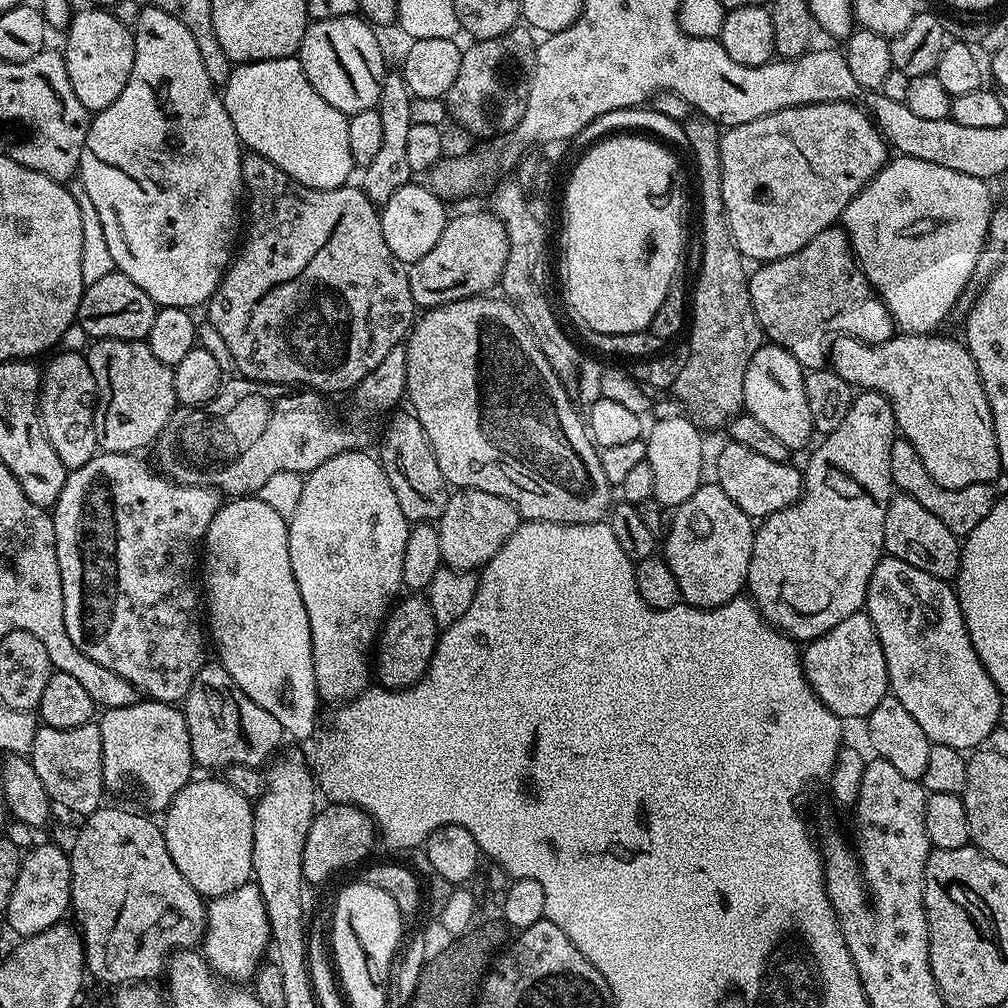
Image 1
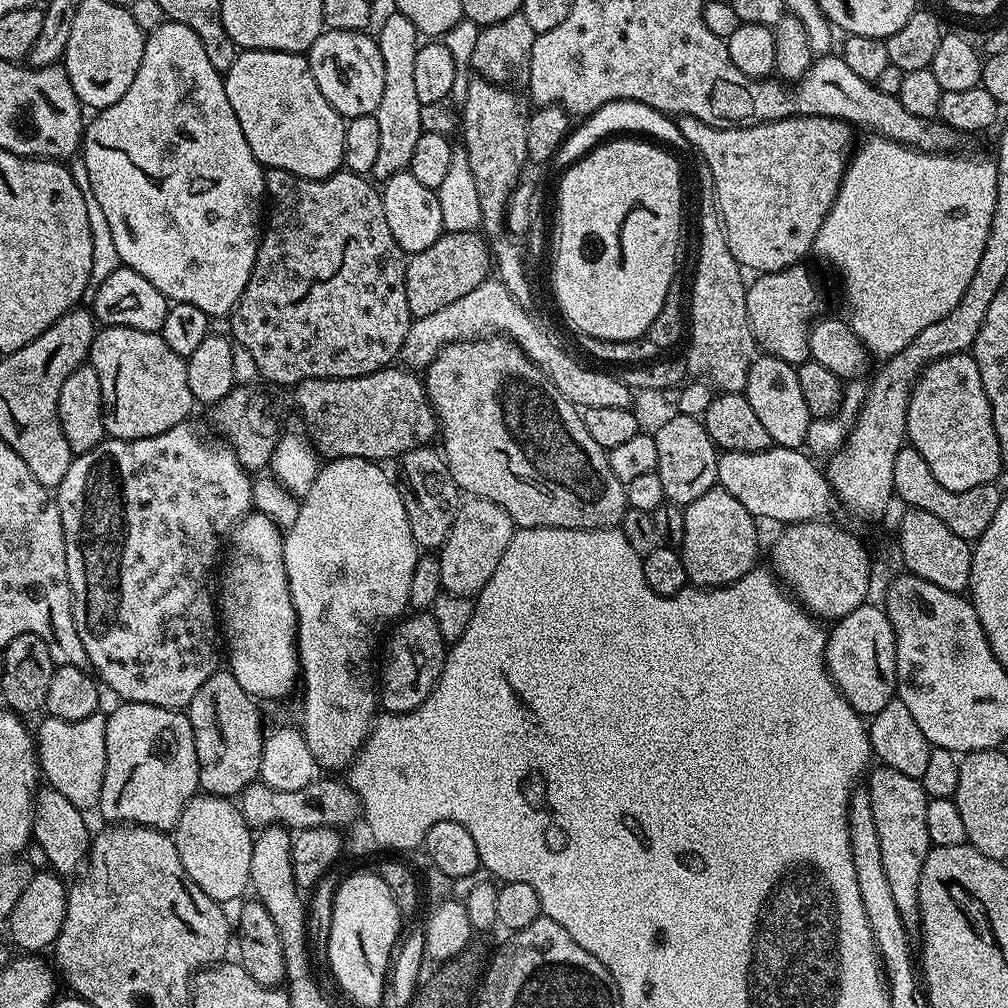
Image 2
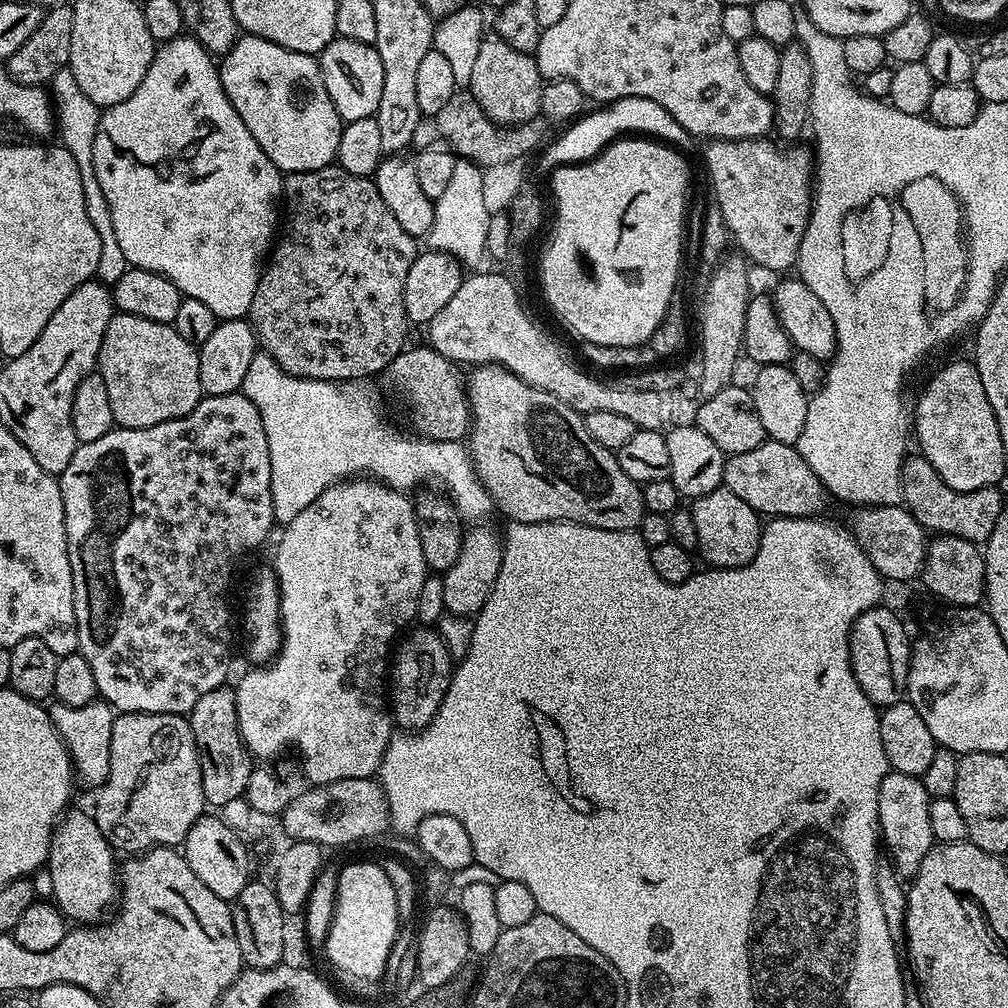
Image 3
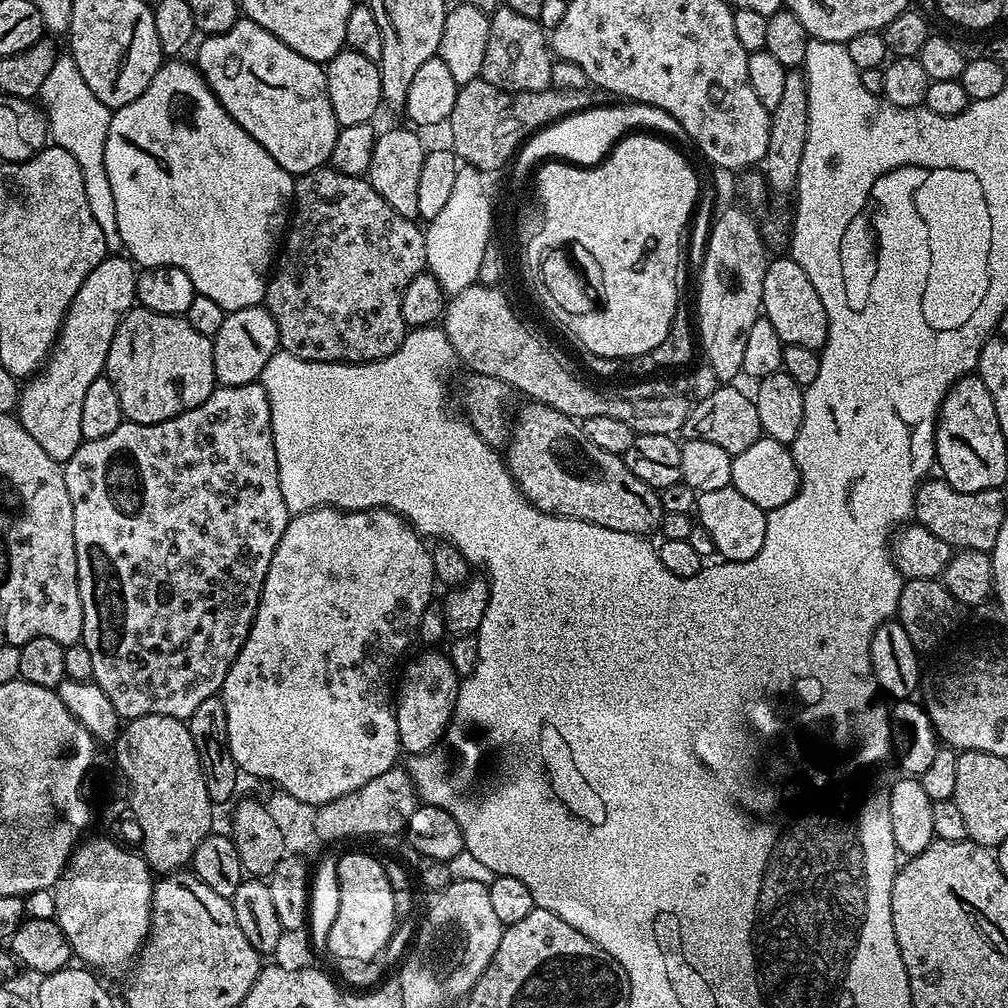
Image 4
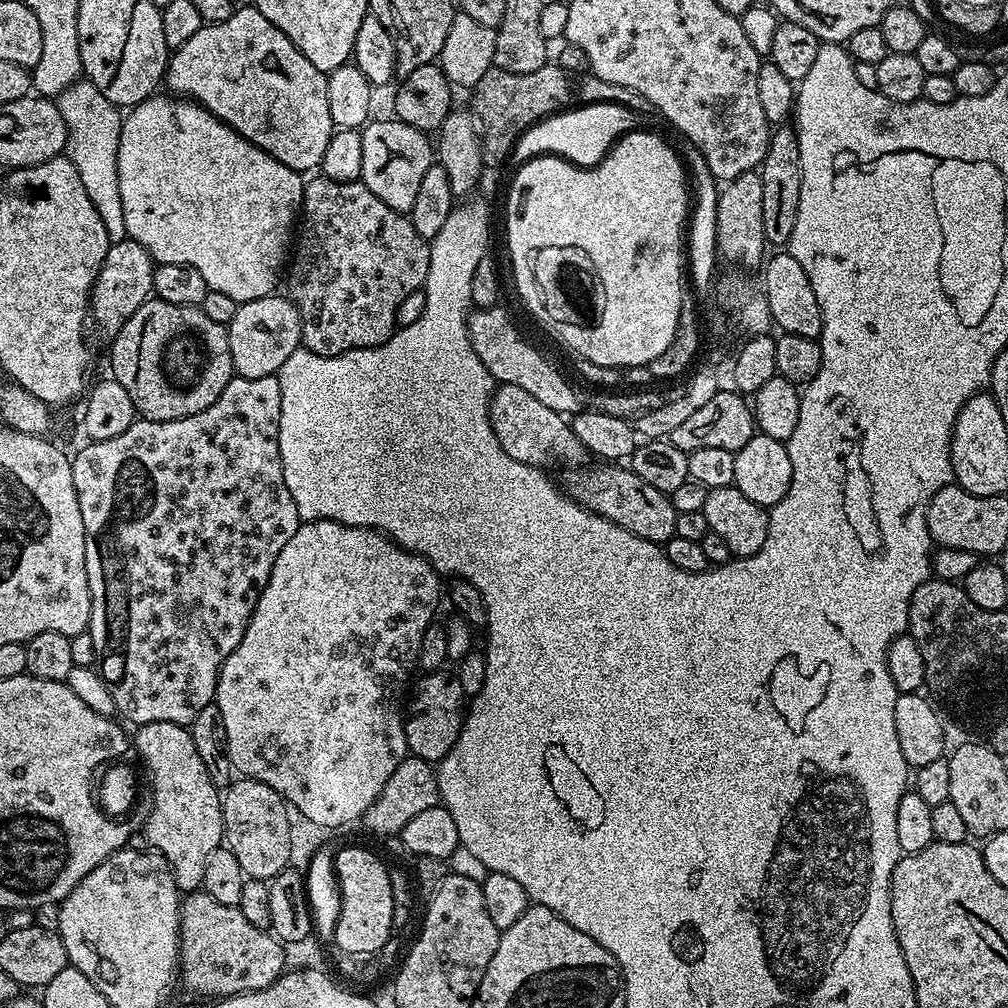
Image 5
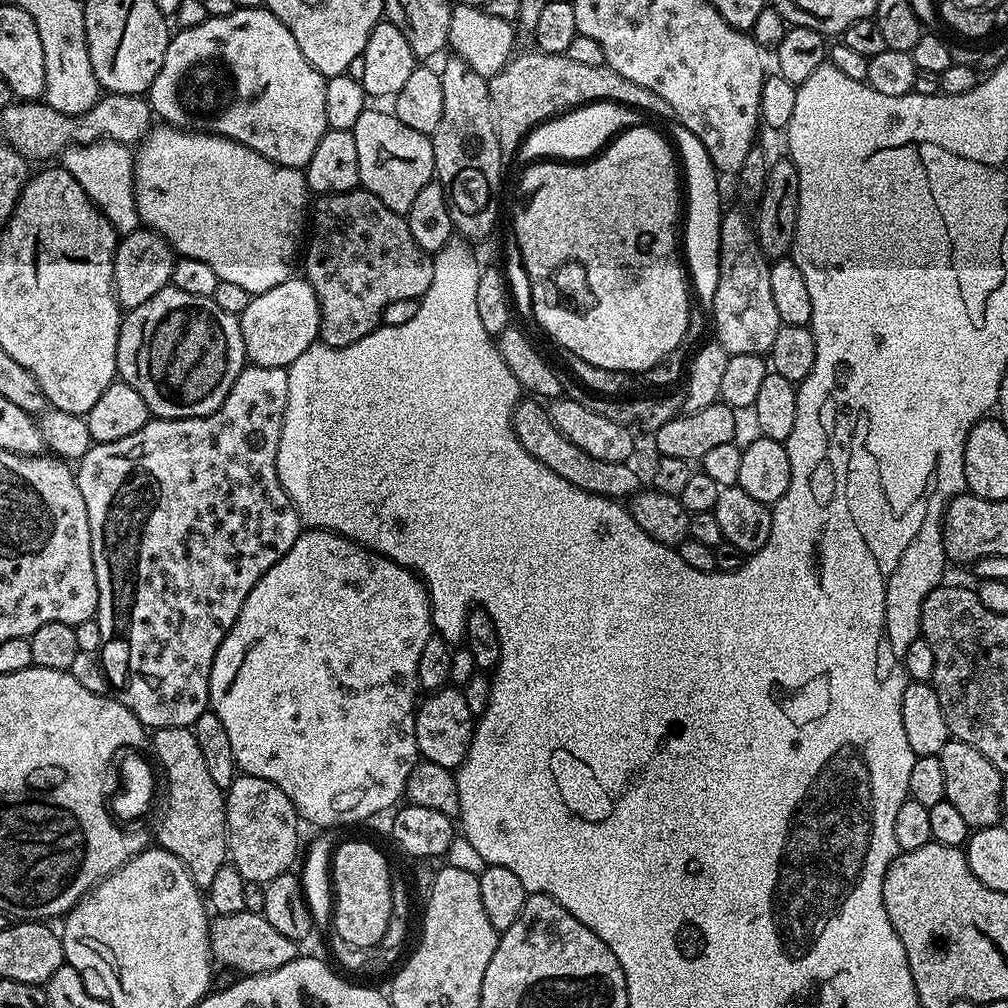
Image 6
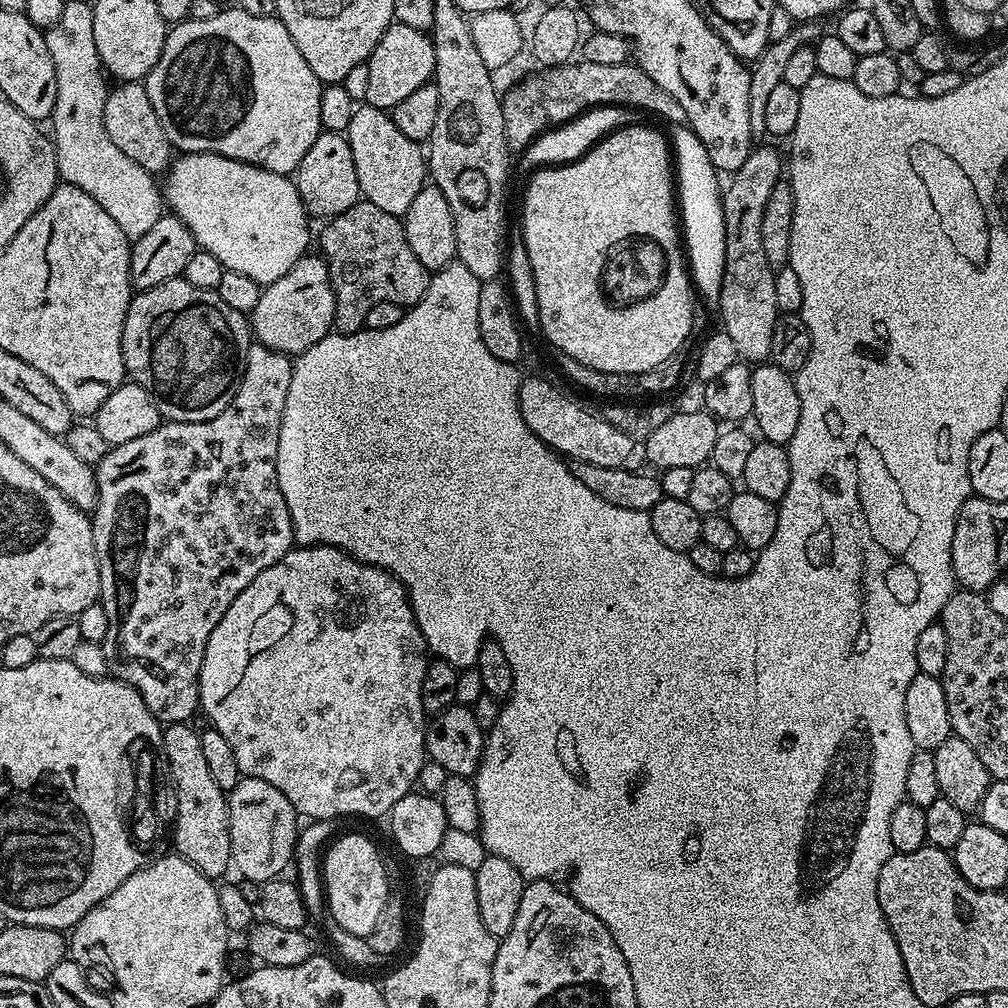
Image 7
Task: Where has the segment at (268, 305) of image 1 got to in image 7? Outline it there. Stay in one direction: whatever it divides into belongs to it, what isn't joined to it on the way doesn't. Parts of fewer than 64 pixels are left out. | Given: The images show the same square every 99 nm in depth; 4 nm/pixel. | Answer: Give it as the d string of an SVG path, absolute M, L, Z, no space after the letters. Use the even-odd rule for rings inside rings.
M361 199L359 204L350 206L350 210L342 210L342 214L331 217L327 221L328 224L320 232L320 248L322 259L328 266L330 274L330 282L334 290L334 302L336 303L336 323L334 325L336 332L359 332L364 328L366 322L366 314L373 306L378 306L378 302L398 302L405 306L417 304L426 294L430 283L430 273L426 266L422 266L422 262L418 262L418 258L414 254L414 250L410 250L410 242L406 242L406 230L404 229L404 221L394 214L386 214L386 210L381 210L379 206L374 206L369 200Z

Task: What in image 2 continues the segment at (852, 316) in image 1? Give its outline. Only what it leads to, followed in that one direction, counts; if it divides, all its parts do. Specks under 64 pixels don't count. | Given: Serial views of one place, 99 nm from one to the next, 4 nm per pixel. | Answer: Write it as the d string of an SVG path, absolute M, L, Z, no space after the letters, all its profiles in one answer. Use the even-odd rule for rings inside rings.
M803 263L792 264L777 272L765 272L747 285L746 314L750 318L756 347L761 353L782 358L782 362L799 366L809 359L808 330L817 319L816 280Z

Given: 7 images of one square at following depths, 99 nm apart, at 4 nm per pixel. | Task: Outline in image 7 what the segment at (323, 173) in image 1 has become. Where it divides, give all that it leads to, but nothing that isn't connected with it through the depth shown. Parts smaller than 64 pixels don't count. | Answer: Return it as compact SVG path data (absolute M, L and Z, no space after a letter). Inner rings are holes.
M229 6L214 18L189 18L171 25L162 54L143 86L166 138L181 153L213 152L286 176L295 173L322 131L322 81L306 66L290 30L275 15L246 14L246 10Z

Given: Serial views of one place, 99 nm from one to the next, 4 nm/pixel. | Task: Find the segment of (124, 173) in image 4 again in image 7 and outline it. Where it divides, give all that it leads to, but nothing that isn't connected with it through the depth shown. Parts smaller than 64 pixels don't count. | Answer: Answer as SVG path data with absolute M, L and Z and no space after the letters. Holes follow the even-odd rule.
M185 152L173 159L162 180L162 196L176 216L190 230L197 249L214 254L225 270L246 274L262 286L278 282L309 251L310 217L291 175L283 176L234 158L213 152Z

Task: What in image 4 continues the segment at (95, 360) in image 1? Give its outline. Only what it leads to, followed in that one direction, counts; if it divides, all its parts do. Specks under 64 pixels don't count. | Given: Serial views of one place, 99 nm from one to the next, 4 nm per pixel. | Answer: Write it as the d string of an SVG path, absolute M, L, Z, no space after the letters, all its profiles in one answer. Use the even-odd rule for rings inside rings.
M133 306L121 318L118 330L114 330L114 342L110 342L104 370L114 390L118 390L118 402L122 402L125 421L134 424L166 422L186 410L194 410L202 406L202 402L206 402L206 398L210 398L212 391L218 387L212 337L198 334L184 316L158 314L139 306Z

